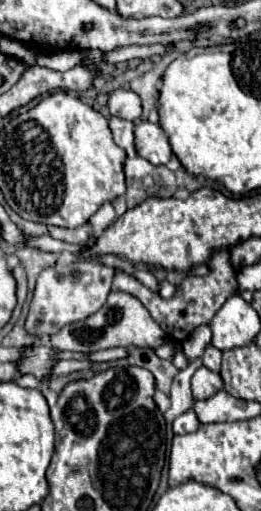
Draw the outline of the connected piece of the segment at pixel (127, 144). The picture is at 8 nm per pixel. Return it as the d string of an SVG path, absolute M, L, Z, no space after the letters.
M111 117L109 121L109 127L113 131L113 139L115 143L125 149L125 153L129 157L135 157L135 145L133 145L133 123L131 121L125 121L125 119L119 119L119 117Z

